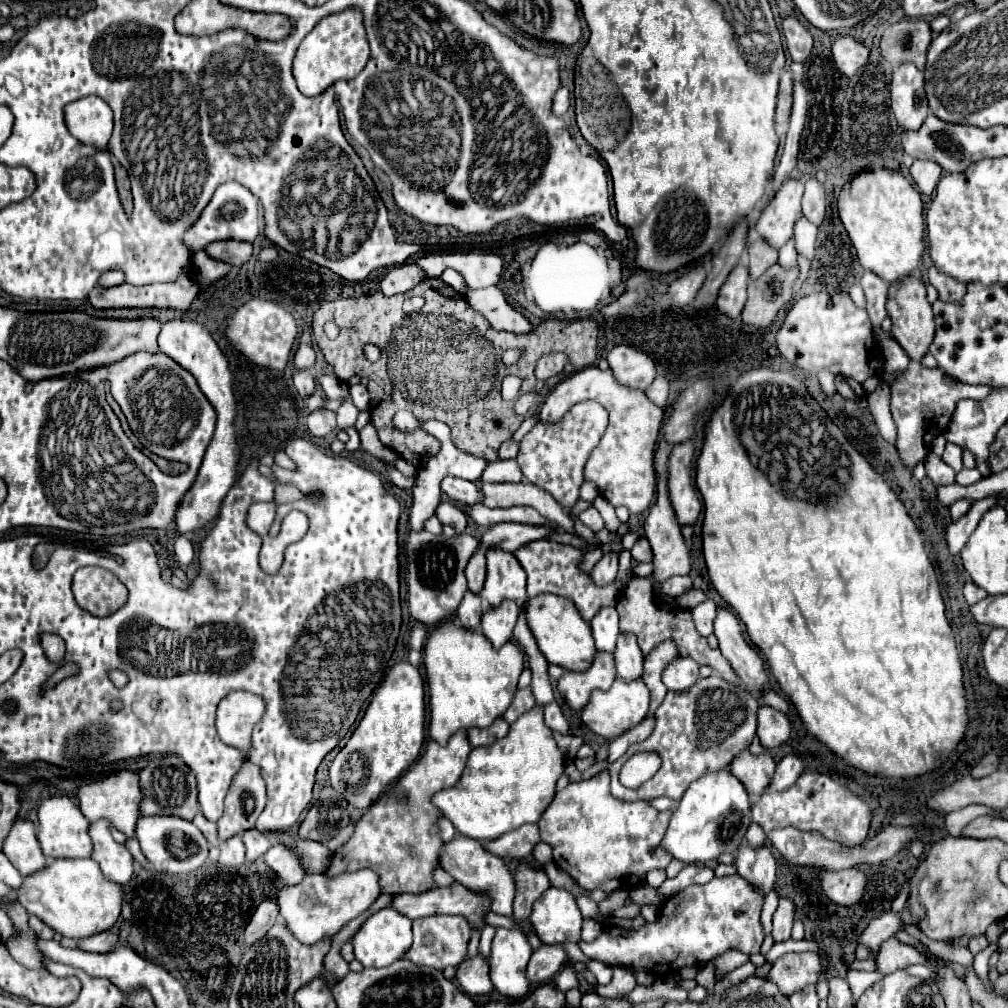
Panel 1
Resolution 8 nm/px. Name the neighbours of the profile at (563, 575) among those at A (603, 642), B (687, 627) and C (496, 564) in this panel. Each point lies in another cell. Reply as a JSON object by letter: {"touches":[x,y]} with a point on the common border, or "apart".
{"A":{"touches":[598,609]},"B":{"touches":[616,597]},"C":{"touches":[524,572]}}

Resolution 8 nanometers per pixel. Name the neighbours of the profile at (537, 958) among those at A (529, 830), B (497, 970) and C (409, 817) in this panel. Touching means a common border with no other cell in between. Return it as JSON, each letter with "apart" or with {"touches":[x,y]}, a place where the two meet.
{"A":"apart","B":{"touches":[525,971]},"C":"apart"}

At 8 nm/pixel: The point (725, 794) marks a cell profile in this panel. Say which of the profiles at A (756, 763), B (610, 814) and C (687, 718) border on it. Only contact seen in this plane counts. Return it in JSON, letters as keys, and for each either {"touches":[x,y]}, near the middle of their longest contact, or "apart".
{"A":{"touches":[738,780]},"B":{"touches":[663,836]},"C":{"touches":[698,779]}}

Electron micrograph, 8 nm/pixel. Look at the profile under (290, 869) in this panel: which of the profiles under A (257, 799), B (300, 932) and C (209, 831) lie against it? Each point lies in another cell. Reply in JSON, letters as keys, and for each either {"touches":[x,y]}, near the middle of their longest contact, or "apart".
{"A":"apart","B":{"touches":[294,883]},"C":"apart"}

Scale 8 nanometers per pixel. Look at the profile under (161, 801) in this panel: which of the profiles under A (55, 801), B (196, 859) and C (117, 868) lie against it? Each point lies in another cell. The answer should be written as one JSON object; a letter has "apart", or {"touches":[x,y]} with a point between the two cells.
{"A":"apart","B":{"touches":[167,815]},"C":"apart"}

